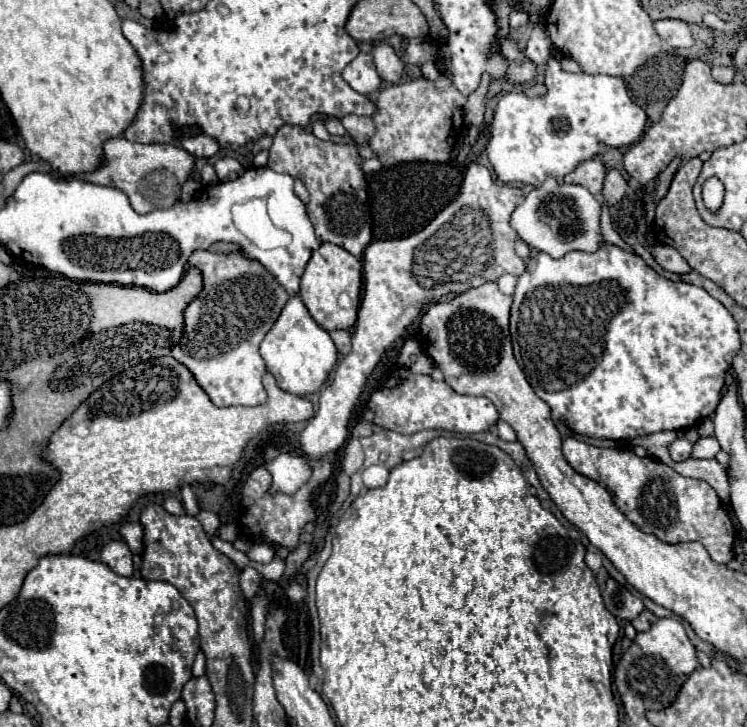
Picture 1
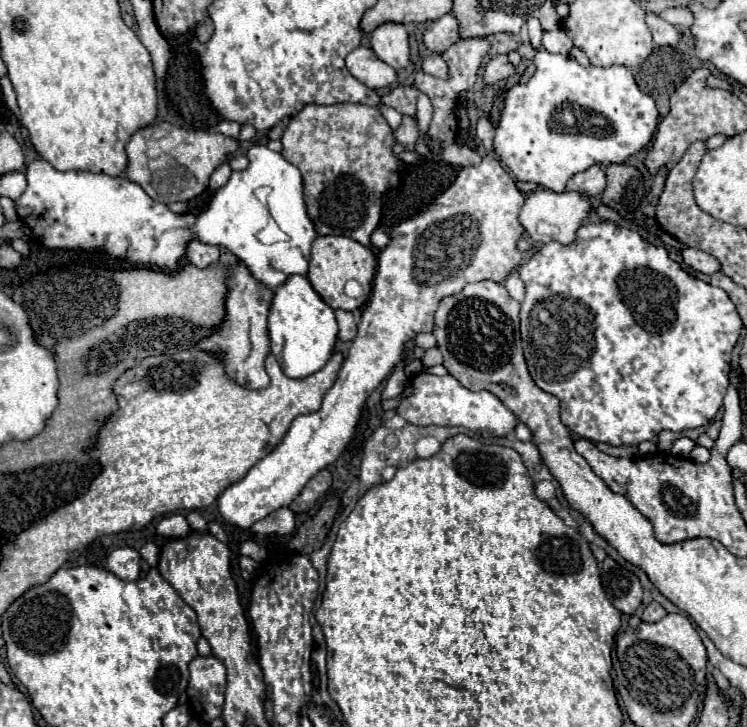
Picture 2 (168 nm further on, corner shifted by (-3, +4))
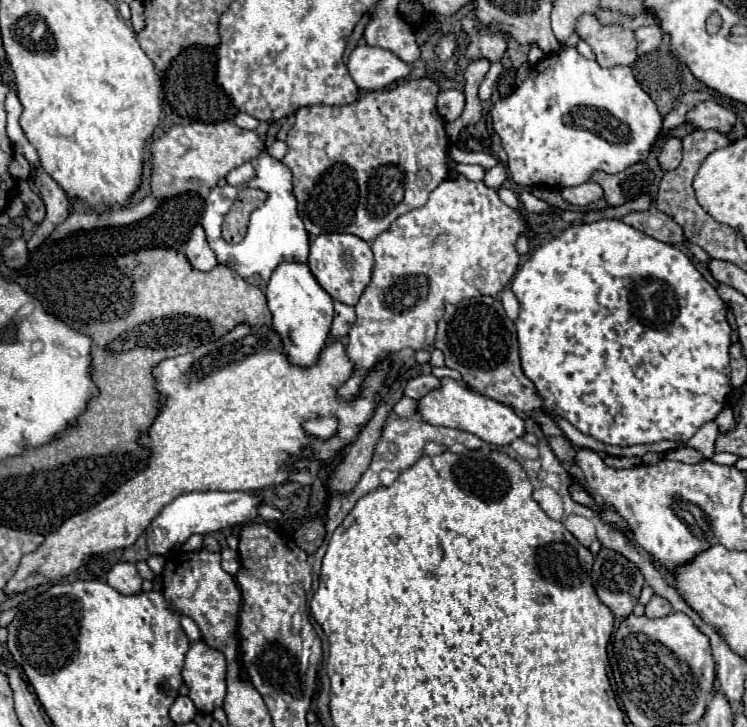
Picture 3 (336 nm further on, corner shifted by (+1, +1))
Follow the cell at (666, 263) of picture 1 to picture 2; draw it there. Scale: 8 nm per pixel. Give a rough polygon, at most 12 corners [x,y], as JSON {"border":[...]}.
{"border":[[682,249],[690,267],[706,275],[722,269],[720,261],[700,249]]}

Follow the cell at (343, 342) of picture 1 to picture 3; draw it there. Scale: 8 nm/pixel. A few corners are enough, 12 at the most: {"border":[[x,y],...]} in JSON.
{"border":[[334,302],[332,336],[344,338],[356,316],[354,308]]}

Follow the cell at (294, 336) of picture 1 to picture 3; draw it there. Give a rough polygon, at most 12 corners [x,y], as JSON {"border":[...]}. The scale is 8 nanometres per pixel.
{"border":[[280,264],[266,286],[272,330],[294,366],[314,366],[332,298],[308,264]]}

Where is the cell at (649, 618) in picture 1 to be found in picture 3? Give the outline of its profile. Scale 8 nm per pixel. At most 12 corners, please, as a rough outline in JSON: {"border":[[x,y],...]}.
{"border":[[652,596],[646,604],[648,618],[662,618],[672,612],[670,604]]}

